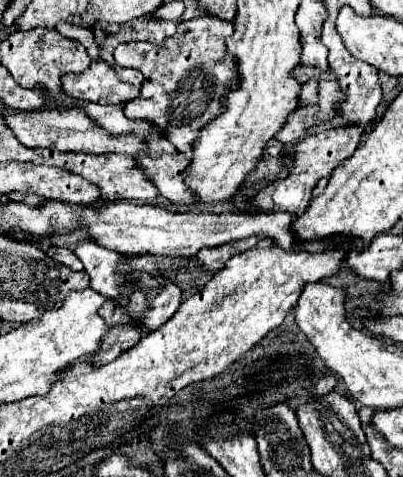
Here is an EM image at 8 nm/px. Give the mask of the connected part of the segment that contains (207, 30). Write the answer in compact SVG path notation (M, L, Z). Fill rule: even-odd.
M201 16L187 22L179 22L179 28L171 40L163 46L143 44L143 42L125 42L115 48L115 62L124 68L137 68L143 72L145 82L141 86L141 94L125 104L125 116L129 118L145 118L159 124L159 120L167 120L161 128L171 144L179 150L179 154L189 154L191 142L197 136L199 128L213 120L219 114L219 98L225 88L235 84L235 62L225 54L225 38L231 36L233 24L215 16Z

